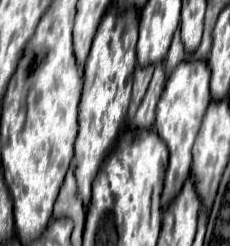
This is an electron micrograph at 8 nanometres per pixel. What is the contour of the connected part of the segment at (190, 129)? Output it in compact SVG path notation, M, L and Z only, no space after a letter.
M183 61L175 67L171 77L167 79L165 91L157 103L157 119L155 119L155 131L157 135L167 143L169 147L169 165L163 179L163 209L171 205L171 201L177 197L177 193L183 189L183 183L191 175L191 147L199 133L205 109L211 103L209 93L209 67L205 61Z

